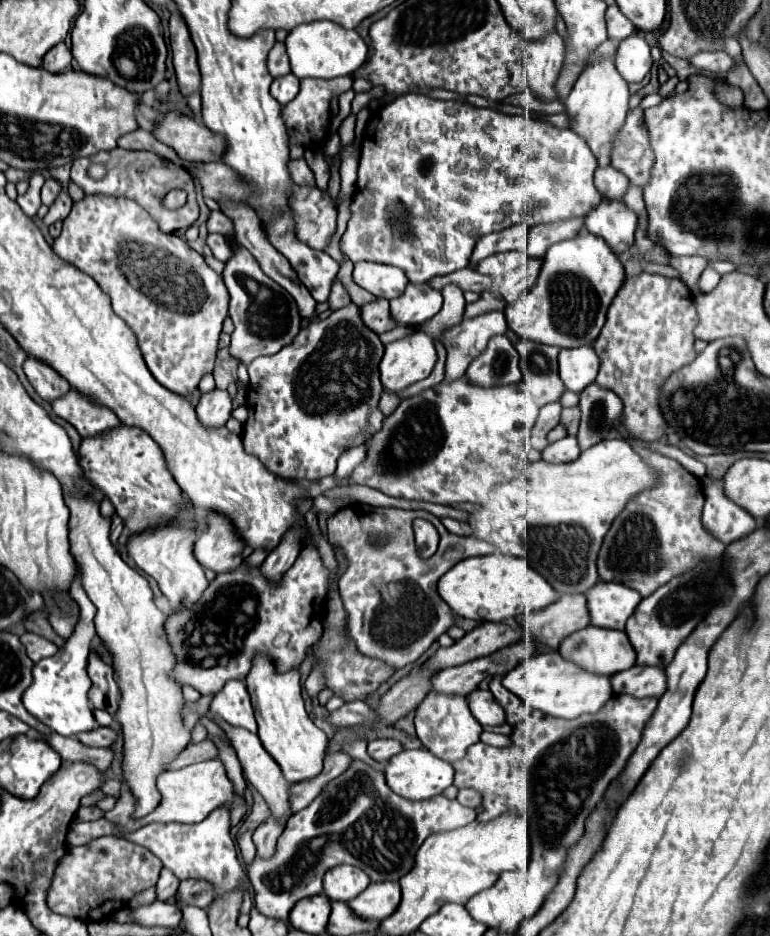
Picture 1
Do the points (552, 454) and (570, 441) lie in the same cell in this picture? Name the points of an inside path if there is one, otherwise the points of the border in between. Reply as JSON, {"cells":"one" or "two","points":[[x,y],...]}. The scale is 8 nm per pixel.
{"cells":"one","points":[[560,448]]}

